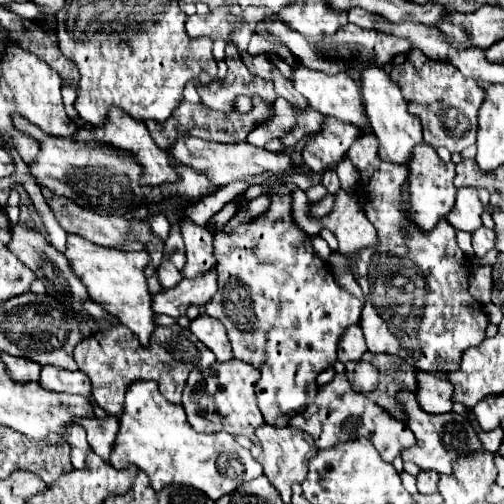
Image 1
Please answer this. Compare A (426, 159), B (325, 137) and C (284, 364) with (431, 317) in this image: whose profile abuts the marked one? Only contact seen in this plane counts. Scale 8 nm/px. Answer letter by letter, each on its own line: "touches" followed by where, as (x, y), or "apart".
A: touches (413, 223)
B: touches (352, 144)
C: touches (360, 312)

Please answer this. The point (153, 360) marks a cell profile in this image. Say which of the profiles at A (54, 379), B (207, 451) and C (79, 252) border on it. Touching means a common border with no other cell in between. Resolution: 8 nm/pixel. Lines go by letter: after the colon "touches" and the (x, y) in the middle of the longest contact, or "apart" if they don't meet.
A: touches (89, 379)
B: touches (158, 389)
C: touches (137, 335)

